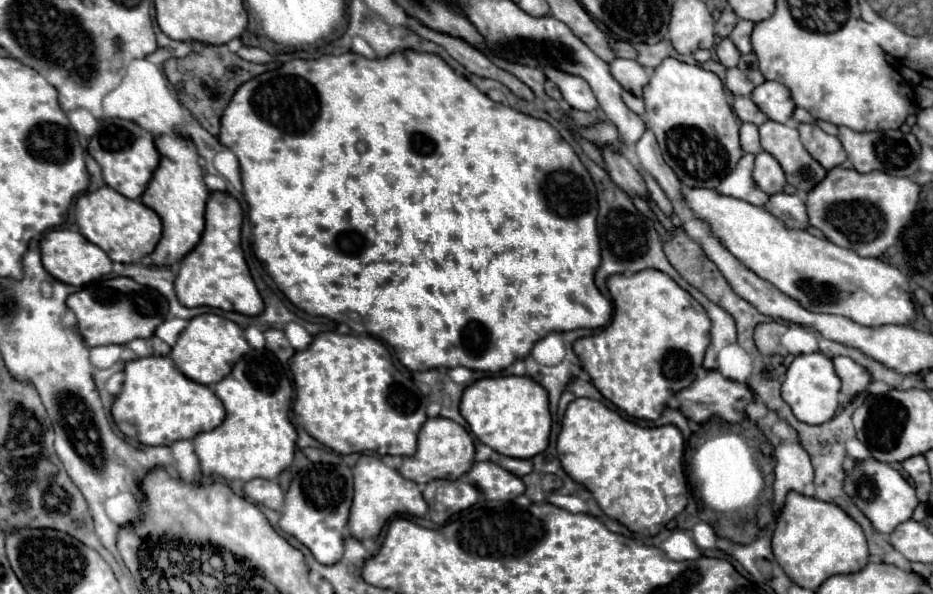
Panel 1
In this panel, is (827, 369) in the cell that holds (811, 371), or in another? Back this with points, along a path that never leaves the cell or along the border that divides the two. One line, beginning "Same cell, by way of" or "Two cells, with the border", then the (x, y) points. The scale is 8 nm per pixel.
Same cell, by way of (818, 376)

